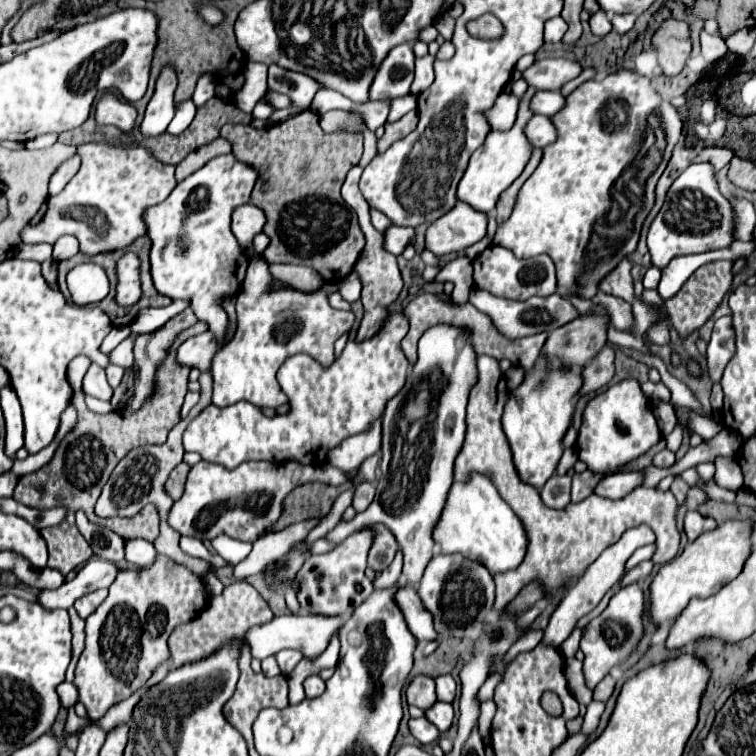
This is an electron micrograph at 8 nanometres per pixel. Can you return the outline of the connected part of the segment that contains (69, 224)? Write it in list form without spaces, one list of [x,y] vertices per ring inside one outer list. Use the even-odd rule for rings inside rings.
[[[109,141],[83,143],[77,145],[77,155],[83,159],[79,173],[59,195],[45,199],[39,213],[21,229],[21,241],[53,245],[61,235],[73,235],[79,241],[79,251],[89,257],[125,249],[137,237],[145,235],[145,221],[141,219],[145,207],[167,199],[177,185],[175,167],[155,159],[151,151],[137,141],[131,141],[129,145],[113,145]],[[71,209],[95,209],[105,221],[101,225],[99,215],[97,219],[89,215],[83,219],[73,217]]]

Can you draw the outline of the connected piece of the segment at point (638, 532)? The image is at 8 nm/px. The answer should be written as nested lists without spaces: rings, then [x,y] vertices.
[[[635,527],[635,529],[625,531],[623,537],[621,537],[615,545],[607,547],[607,551],[585,571],[585,575],[583,575],[577,583],[573,583],[573,585],[567,589],[567,595],[563,595],[563,599],[559,601],[559,607],[553,611],[553,615],[551,615],[551,619],[549,619],[547,629],[543,631],[543,641],[541,641],[541,643],[559,649],[561,643],[573,633],[577,621],[579,621],[583,615],[591,613],[591,611],[597,607],[597,603],[603,599],[603,595],[623,577],[625,561],[633,555],[633,551],[639,549],[639,547],[643,547],[643,545],[649,545],[649,543],[653,543],[653,531],[651,531],[649,527]]]

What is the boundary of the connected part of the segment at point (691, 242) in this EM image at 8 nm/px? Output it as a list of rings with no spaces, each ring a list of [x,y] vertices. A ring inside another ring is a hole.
[[[693,163],[669,187],[667,199],[649,227],[647,245],[651,251],[653,265],[663,269],[677,255],[704,253],[711,249],[727,247],[733,243],[731,235],[733,211],[727,199],[717,189],[713,167],[709,163]]]

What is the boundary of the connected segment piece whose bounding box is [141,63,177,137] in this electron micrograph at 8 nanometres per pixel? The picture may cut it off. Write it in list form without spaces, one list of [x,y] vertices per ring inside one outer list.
[[[167,63],[159,73],[159,79],[155,83],[155,93],[147,105],[145,119],[141,123],[143,137],[165,133],[165,129],[171,123],[173,113],[175,113],[175,101],[173,101],[175,87],[177,87],[175,65]]]

